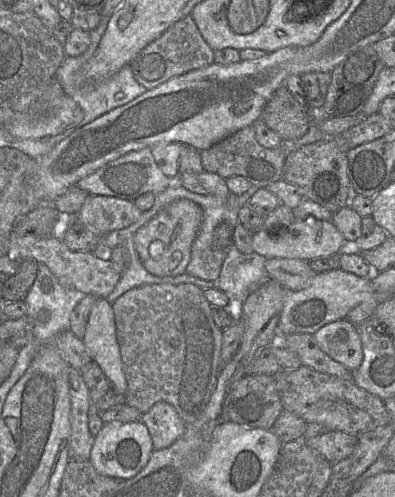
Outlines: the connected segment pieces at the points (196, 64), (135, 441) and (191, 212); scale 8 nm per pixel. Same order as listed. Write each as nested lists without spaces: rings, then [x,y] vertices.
[[[189,14],[143,48],[131,61],[130,66],[137,82],[150,90],[173,77],[215,63],[214,52]]]
[[[142,421],[110,422],[105,423],[95,436],[89,460],[102,476],[130,479],[148,463],[153,450],[152,438],[147,426]]]
[[[178,199],[165,206],[134,235],[134,246],[144,268],[158,277],[174,277],[186,273],[191,259],[191,248],[202,220],[201,207],[191,200]]]

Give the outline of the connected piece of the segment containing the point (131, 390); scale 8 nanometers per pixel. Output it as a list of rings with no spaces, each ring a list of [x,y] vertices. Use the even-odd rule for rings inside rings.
[[[169,283],[145,284],[125,292],[118,299],[116,299],[111,304],[111,306],[113,308],[115,316],[116,335],[123,363],[123,371],[127,380],[127,392],[125,394],[126,403],[129,406],[136,408],[141,414],[144,414],[148,412],[155,403],[164,401],[175,408],[178,415],[181,417],[185,424],[190,424],[196,421],[204,412],[208,401],[214,391],[218,374],[223,367],[223,365],[221,365],[223,330],[218,328],[212,319],[211,304],[205,298],[203,289],[191,283],[178,285]]]

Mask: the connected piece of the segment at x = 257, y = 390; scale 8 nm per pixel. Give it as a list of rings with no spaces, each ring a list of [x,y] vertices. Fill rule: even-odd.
[[[245,375],[230,388],[222,421],[271,430],[283,411],[273,375]]]

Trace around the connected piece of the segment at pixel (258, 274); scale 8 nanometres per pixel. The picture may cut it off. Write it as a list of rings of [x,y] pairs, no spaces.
[[[233,243],[228,246],[227,257],[214,287],[229,296],[229,304],[224,308],[230,313],[233,322],[240,320],[247,297],[269,280],[265,270],[266,261],[265,257],[255,252],[241,253]]]

